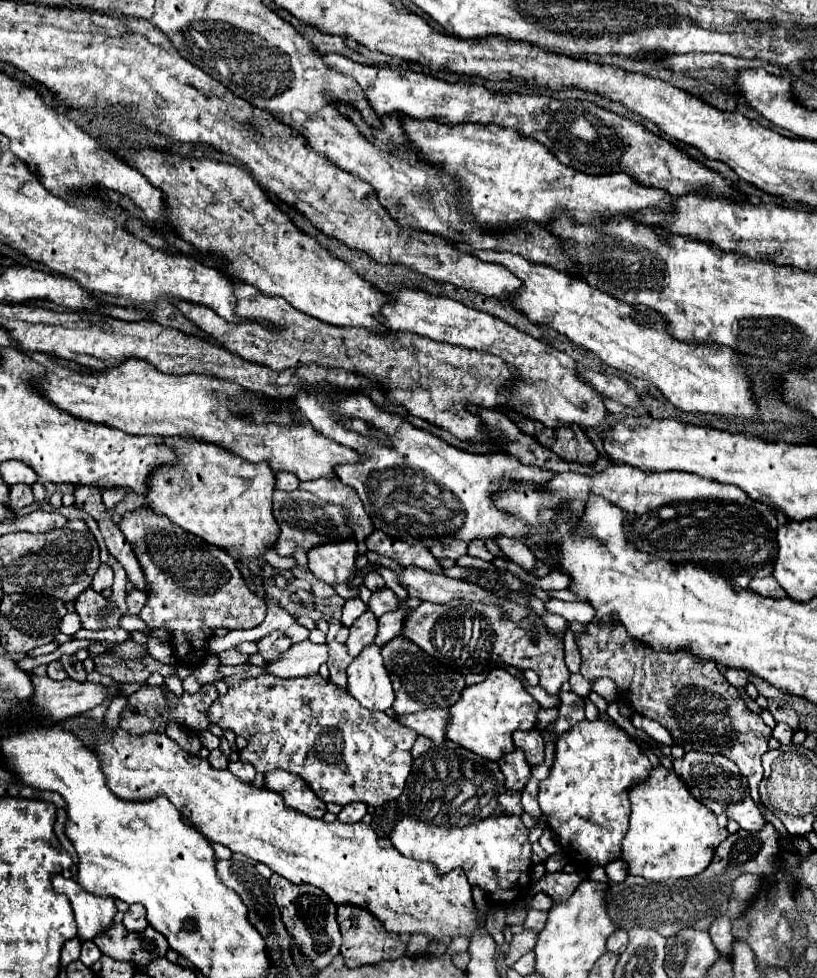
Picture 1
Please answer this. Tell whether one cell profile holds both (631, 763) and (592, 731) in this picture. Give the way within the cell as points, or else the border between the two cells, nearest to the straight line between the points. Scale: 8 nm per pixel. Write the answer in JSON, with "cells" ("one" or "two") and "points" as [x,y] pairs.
{"cells":"one","points":[[609,747]]}

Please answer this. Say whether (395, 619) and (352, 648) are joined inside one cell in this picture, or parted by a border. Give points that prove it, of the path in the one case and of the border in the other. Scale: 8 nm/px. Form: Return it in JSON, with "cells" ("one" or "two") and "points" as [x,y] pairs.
{"cells":"two","points":[[374,643],[374,641],[376,641],[379,629],[378,619]]}

